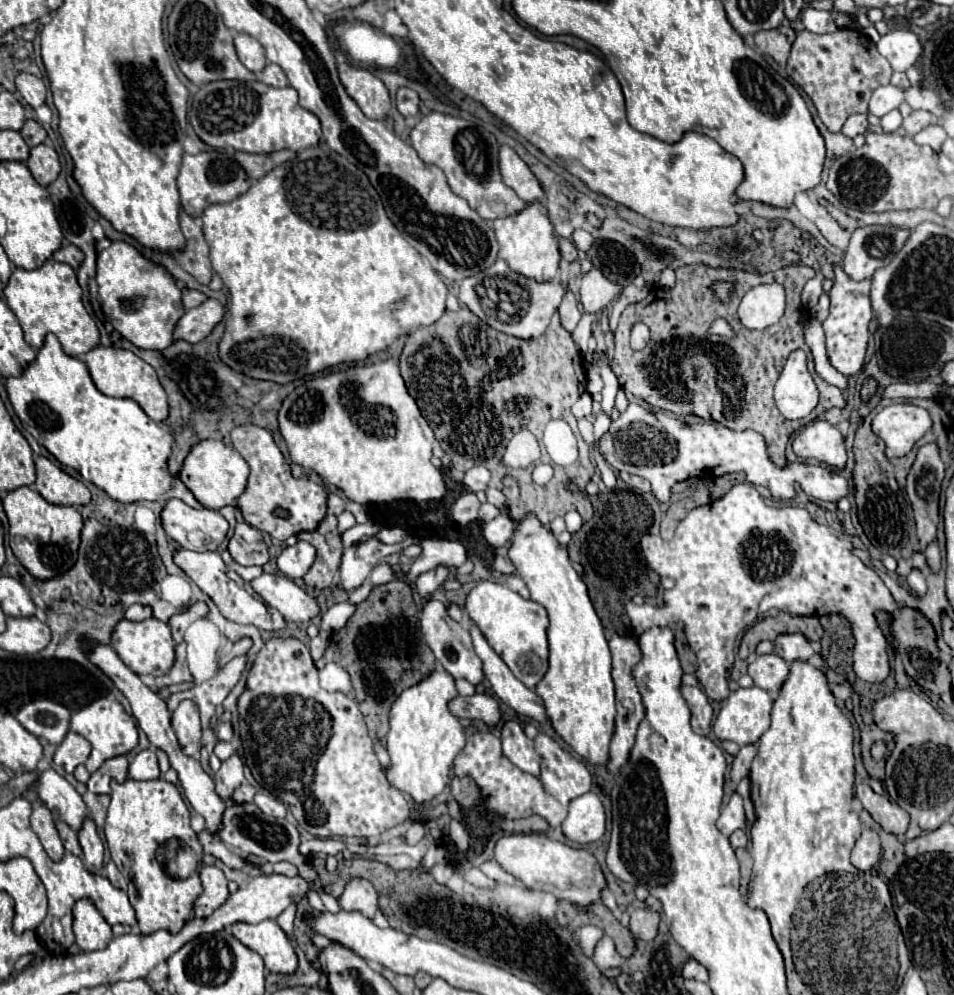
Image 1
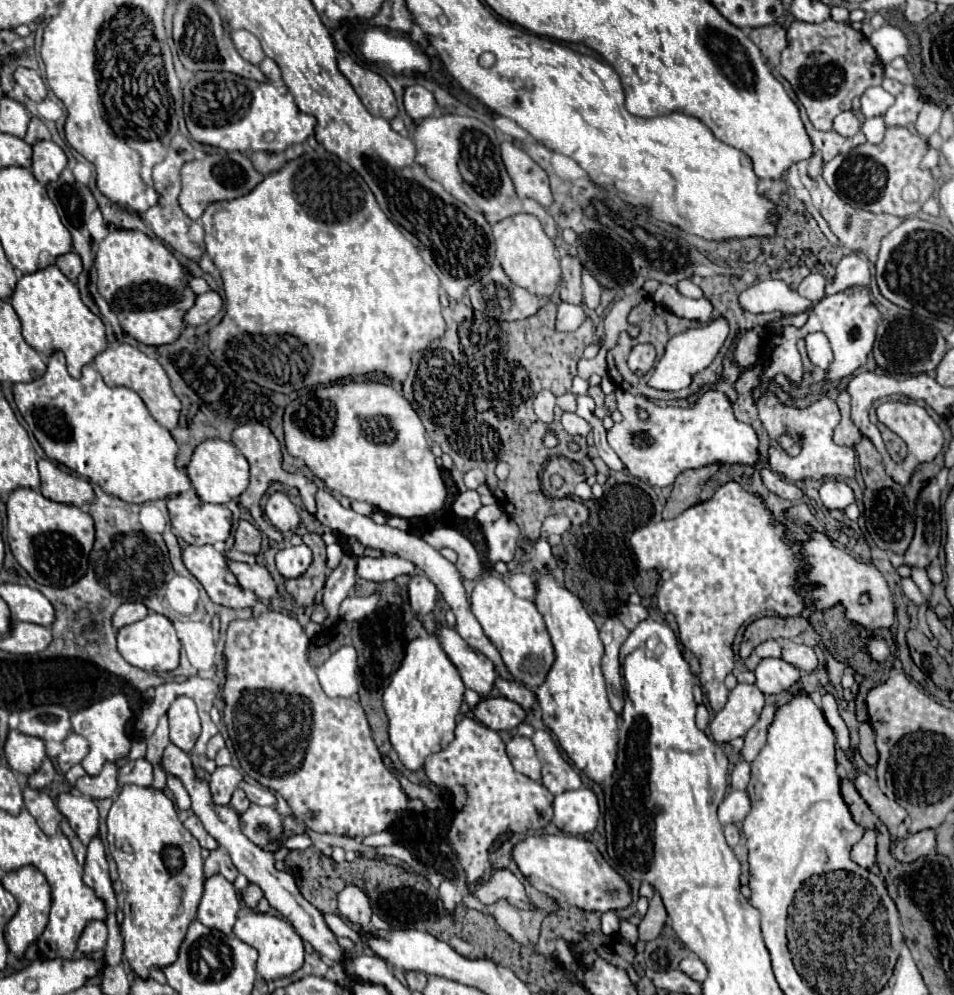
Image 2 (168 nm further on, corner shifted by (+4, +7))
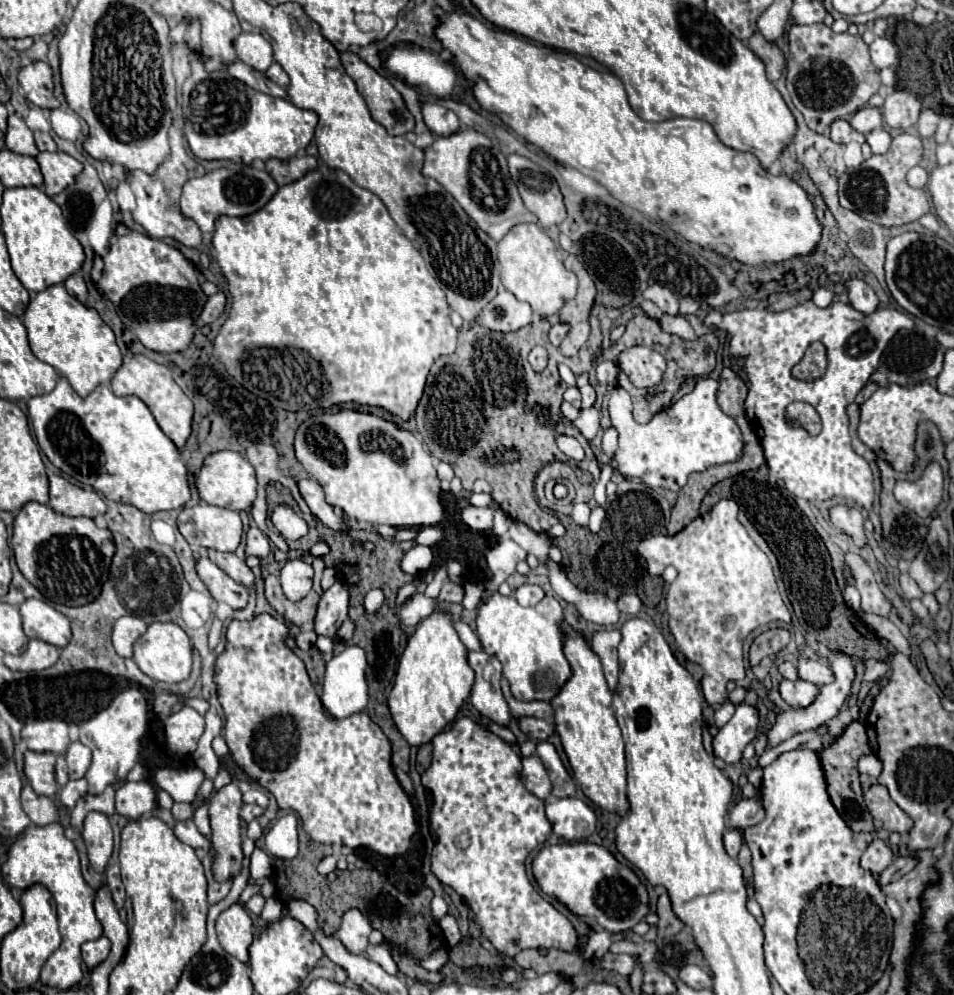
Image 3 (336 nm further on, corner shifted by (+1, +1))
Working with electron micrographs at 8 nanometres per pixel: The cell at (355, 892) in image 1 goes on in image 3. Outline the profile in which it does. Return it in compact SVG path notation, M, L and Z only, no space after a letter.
M350 909L344 919L342 925L336 933L336 937L342 941L342 945L356 955L362 955L368 947L368 935L372 933L370 921L358 911L358 909Z

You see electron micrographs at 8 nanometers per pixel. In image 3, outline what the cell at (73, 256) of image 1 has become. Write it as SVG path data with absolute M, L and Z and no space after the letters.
M80 273L72 275L72 277L70 277L70 279L64 283L64 287L68 289L68 293L70 293L72 297L80 299L82 303L86 303L88 291L86 291L86 283L84 283L84 279L82 279L82 275L80 275Z

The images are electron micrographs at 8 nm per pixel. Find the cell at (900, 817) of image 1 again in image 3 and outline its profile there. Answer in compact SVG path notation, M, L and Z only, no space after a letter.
M872 785L866 793L866 803L876 821L882 823L886 831L896 831L896 833L908 833L912 829L912 819L892 801L888 795L888 789L882 785Z

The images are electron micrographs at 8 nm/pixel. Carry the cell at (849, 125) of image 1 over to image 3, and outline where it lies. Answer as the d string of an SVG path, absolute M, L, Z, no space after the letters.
M838 119L830 125L830 139L836 143L850 143L850 141L864 143L866 141L866 137L862 133L854 131L846 119Z

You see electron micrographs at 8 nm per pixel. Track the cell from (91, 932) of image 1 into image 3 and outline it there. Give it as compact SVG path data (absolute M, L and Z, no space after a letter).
M104 935L96 941L88 941L82 945L82 959L90 969L100 965L108 957L108 953L110 953L110 941Z

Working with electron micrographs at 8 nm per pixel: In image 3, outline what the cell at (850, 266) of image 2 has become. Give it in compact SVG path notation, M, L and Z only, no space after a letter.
M850 279L846 283L846 287L848 287L848 297L850 297L850 303L854 309L858 309L864 315L870 315L878 309L878 297L872 291L872 287L868 287L864 281Z

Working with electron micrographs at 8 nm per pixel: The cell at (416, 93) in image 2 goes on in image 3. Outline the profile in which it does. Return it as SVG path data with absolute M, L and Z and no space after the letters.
M424 103L422 113L428 129L434 131L438 137L456 133L456 129L460 129L460 119L456 117L456 113L438 103Z

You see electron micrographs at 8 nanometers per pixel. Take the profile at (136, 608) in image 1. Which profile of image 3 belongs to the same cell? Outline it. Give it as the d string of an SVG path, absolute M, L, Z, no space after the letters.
M126 615L126 617L120 617L114 625L114 631L112 631L112 643L114 643L114 649L120 657L126 657L130 659L132 657L132 645L136 641L136 637L140 637L146 629L146 623L138 617L132 617L132 615Z

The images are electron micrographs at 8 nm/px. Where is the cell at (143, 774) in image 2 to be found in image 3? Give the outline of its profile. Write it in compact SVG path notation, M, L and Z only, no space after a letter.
M126 781L116 791L116 813L130 821L150 815L150 811L154 809L154 803L156 803L154 787L148 781L138 781L138 783Z

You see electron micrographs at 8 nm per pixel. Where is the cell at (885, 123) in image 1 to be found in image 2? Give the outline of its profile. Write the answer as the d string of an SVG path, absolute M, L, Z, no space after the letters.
M871 117L861 127L861 131L865 133L865 137L867 137L869 143L879 143L883 139L883 135L885 135L885 129L887 127L885 127L883 117Z

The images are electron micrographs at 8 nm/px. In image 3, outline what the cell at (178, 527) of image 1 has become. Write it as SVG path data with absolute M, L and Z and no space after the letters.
M208 503L184 507L178 515L178 529L188 543L216 551L236 551L242 539L240 515Z

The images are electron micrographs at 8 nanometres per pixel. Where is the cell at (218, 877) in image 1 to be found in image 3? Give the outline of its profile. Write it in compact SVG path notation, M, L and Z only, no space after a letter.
M234 903L230 909L222 911L216 919L216 933L226 953L248 963L248 945L252 945L252 919L246 909Z

